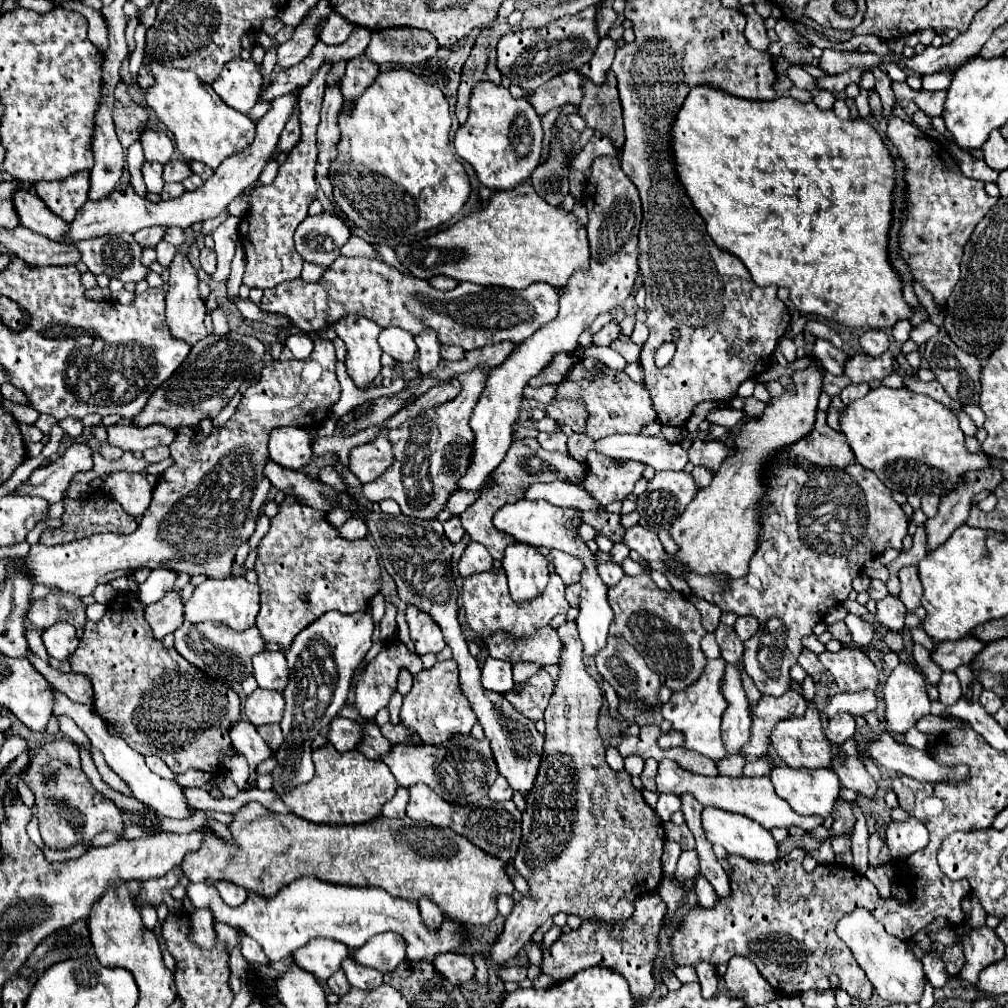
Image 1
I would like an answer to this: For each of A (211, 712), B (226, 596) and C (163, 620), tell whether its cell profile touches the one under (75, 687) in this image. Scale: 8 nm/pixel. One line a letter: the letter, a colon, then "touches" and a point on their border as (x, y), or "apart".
A: touches (89, 681)
B: apart
C: apart

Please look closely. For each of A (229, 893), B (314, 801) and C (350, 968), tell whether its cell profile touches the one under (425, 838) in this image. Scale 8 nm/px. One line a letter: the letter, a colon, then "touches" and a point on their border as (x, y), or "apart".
A: touches (233, 883)
B: touches (334, 824)
C: apart

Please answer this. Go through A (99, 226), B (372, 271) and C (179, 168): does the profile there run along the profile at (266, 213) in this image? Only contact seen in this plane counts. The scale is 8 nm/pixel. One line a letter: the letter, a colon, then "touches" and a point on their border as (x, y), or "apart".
A: touches (298, 98)
B: touches (281, 282)
C: apart

